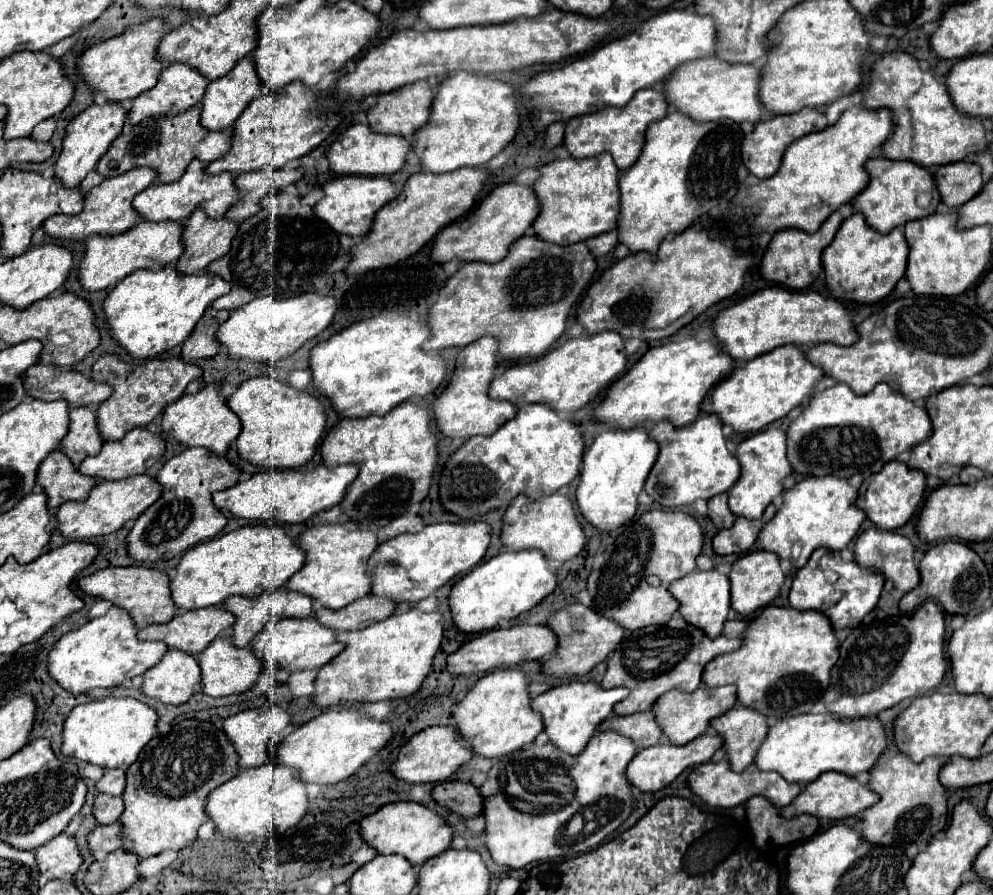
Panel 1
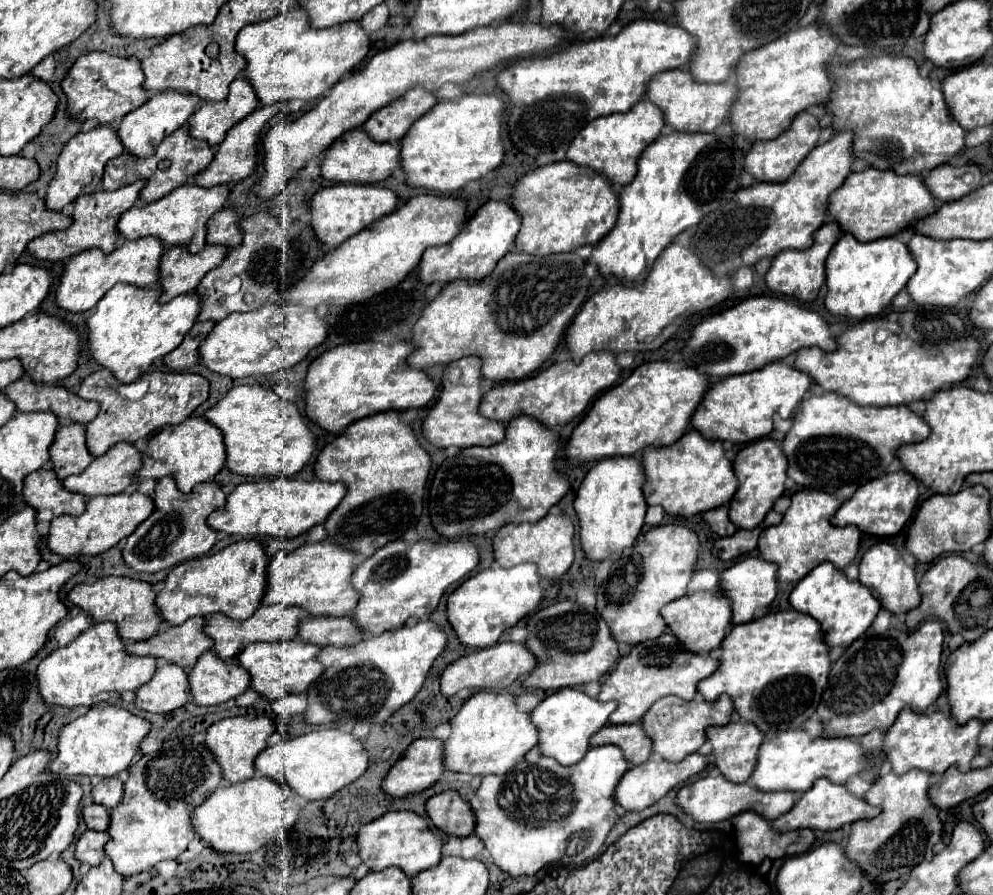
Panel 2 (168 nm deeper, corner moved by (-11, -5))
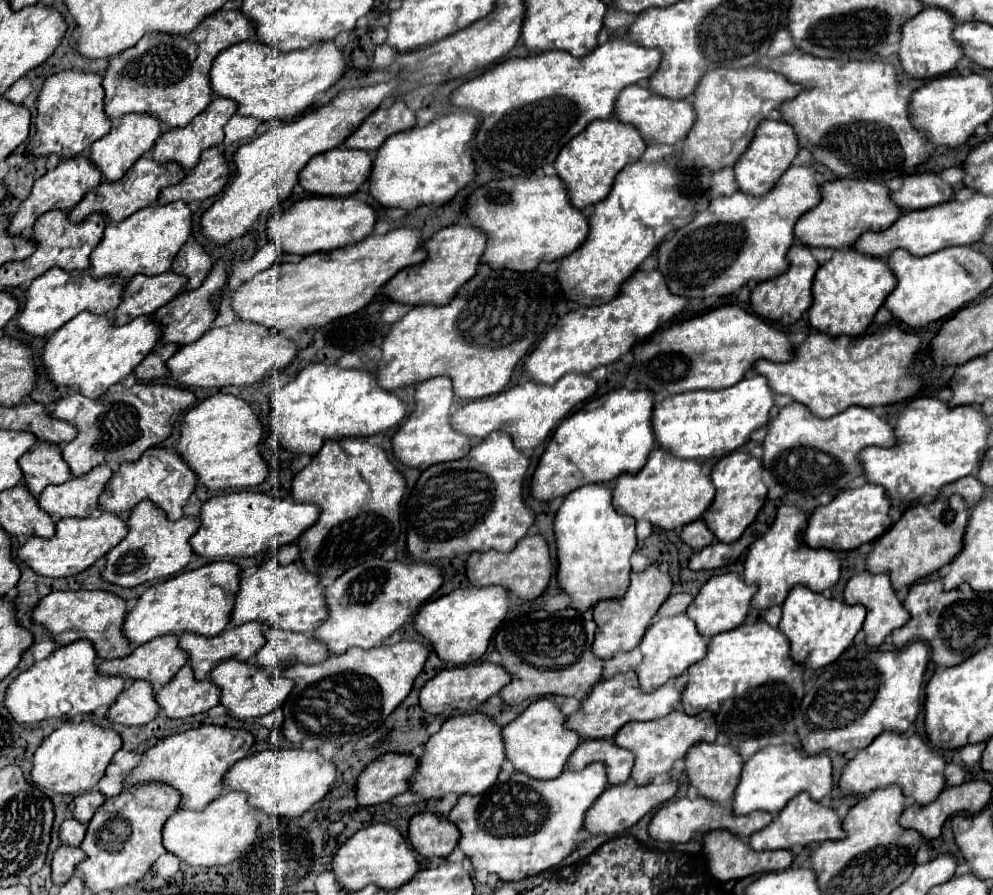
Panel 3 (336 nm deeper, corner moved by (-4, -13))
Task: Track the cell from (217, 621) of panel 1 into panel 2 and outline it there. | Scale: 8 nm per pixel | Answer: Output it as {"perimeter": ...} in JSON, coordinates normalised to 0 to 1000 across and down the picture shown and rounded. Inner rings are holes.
{"perimeter":[[[190,691],[182,699],[164,699],[154,713],[146,717],[130,717],[128,728],[136,733],[156,733],[166,735],[182,746],[194,744],[198,735],[215,724],[215,717],[210,717],[210,711],[206,708],[206,691]],[[136,724],[156,724],[158,728],[140,731]]]}

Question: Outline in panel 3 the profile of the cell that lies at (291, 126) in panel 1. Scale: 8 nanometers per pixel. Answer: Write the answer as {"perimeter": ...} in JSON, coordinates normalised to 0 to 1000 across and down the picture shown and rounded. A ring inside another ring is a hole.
{"perimeter":[[[211,165],[201,174],[201,181],[183,199],[183,203],[179,203],[177,208],[169,208],[161,215],[159,228],[165,230],[175,223],[183,223],[187,228],[203,226],[218,219],[230,201],[232,190],[224,168]]]}

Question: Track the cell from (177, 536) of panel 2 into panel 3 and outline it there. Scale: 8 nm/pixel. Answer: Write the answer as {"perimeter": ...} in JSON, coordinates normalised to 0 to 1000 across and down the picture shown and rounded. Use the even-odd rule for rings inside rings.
{"perimeter":[[[141,561],[133,570],[127,585],[129,585],[129,597],[119,610],[115,610],[107,619],[107,632],[103,637],[105,650],[111,650],[123,657],[135,657],[151,648],[175,644],[181,637],[185,637],[185,632],[191,628],[195,617],[191,615],[189,603],[201,588],[195,577],[183,579],[179,583],[169,583],[155,563]]]}

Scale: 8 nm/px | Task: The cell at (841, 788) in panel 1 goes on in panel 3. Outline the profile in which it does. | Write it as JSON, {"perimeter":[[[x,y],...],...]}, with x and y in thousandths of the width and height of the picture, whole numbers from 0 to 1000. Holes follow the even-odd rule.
{"perimeter":[[[804,887],[781,909],[781,914],[771,925],[767,925],[765,930],[753,936],[753,945],[757,950],[796,950],[802,943],[816,945],[830,939],[848,939],[848,936],[850,936],[850,927],[844,909],[838,903],[832,903],[816,894],[814,887]]]}

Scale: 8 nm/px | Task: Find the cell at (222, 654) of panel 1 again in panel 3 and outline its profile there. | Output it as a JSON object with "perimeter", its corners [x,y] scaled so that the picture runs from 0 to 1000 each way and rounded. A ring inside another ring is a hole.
{"perimeter":[[[183,744],[179,749],[179,753],[157,773],[157,784],[163,791],[165,800],[169,802],[187,802],[187,800],[195,800],[199,796],[207,796],[213,789],[218,789],[222,784],[222,775],[220,775],[220,766],[213,766],[211,760],[203,760],[203,762],[195,762],[195,753],[191,749],[191,744]]]}

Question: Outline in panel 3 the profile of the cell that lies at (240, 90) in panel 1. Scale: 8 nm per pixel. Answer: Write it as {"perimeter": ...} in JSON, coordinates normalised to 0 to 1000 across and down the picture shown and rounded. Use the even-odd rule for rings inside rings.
{"perimeter":[[[213,109],[211,118],[199,127],[195,132],[195,136],[191,136],[185,143],[175,143],[175,145],[167,145],[165,150],[161,150],[161,154],[157,156],[157,161],[151,168],[151,174],[155,181],[159,183],[169,183],[169,181],[177,181],[179,185],[183,185],[185,190],[195,188],[195,183],[199,183],[199,177],[205,168],[220,163],[226,159],[226,139],[236,130],[238,125],[238,116],[234,112],[228,109]]]}

